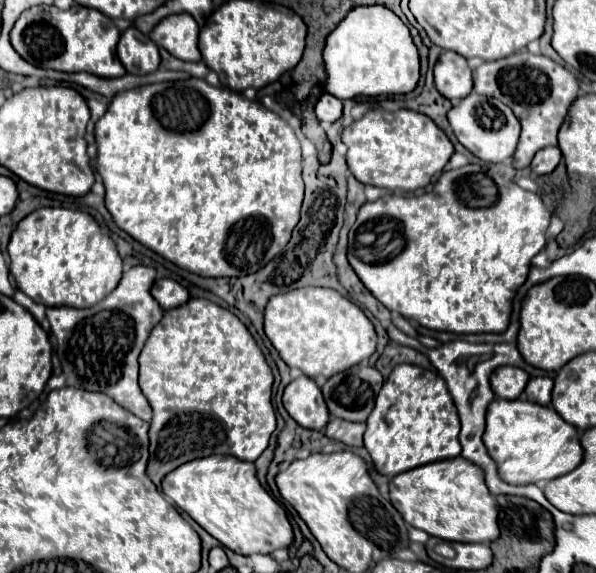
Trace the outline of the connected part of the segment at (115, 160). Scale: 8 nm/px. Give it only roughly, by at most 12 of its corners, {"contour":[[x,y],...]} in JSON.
{"contour":[[201,78],[95,124],[113,222],[245,276],[303,202],[293,128]]}

